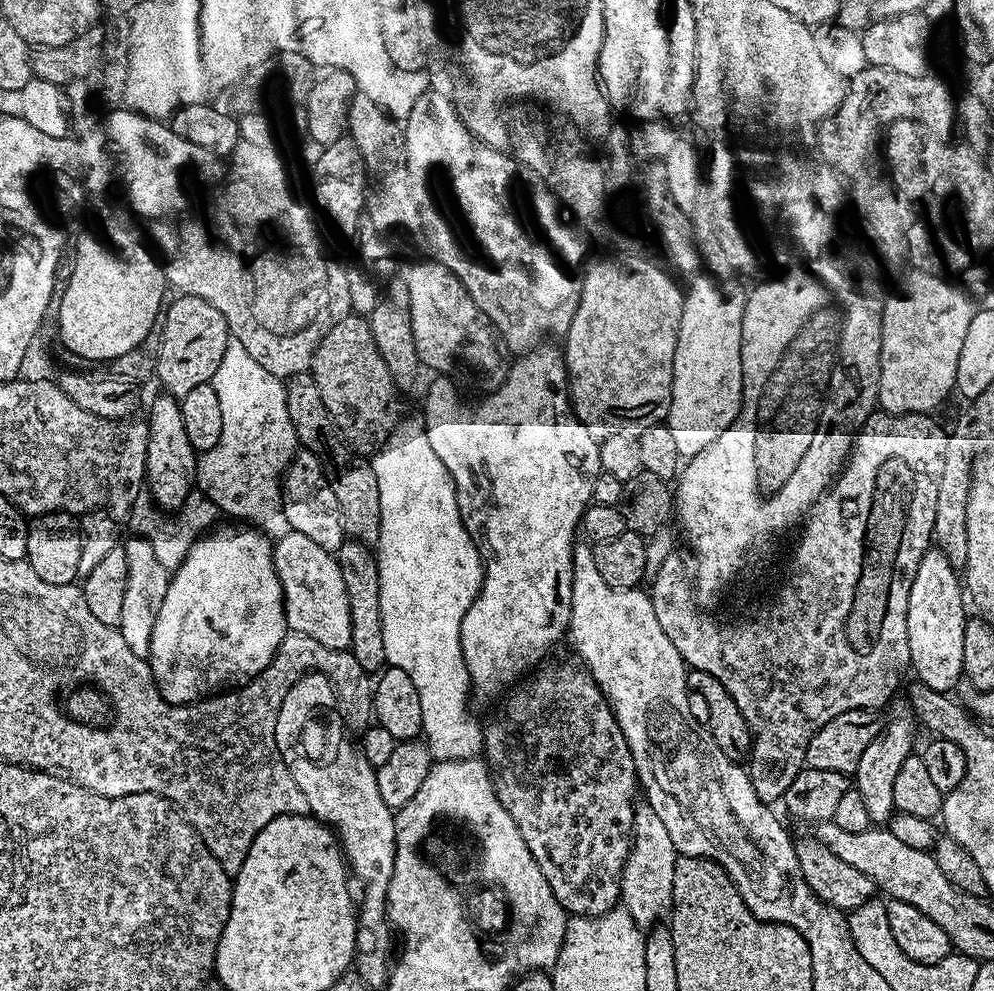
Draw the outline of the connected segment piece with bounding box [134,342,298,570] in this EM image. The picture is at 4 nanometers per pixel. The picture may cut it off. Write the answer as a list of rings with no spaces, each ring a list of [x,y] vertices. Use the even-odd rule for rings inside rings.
[[[232,342],[218,362],[210,383],[218,398],[218,410],[222,412],[222,432],[216,445],[196,462],[194,484],[199,491],[200,488],[204,491],[205,497],[199,494],[186,497],[173,520],[152,516],[151,507],[137,507],[134,512],[136,524],[141,528],[137,529],[154,546],[158,562],[169,570],[175,570],[193,542],[217,523],[216,508],[228,516],[237,516],[240,519],[237,521],[263,532],[273,541],[286,538],[286,534],[293,531],[284,513],[282,477],[298,445],[286,410],[285,381],[262,370],[240,344]]]

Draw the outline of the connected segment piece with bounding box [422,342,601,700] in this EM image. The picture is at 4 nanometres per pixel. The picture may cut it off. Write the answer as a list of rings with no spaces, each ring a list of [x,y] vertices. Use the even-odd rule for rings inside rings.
[[[552,342],[541,343],[539,346],[520,354],[525,354],[525,356],[518,357],[514,362],[512,360],[502,386],[480,398],[477,404],[464,404],[463,398],[456,393],[455,386],[448,381],[448,378],[436,378],[436,381],[429,386],[428,393],[424,396],[422,419],[426,430],[426,438],[434,449],[434,454],[438,454],[438,458],[442,458],[442,466],[446,466],[446,470],[450,474],[450,478],[456,487],[456,502],[460,517],[470,534],[470,538],[476,543],[476,548],[480,551],[480,559],[484,561],[484,581],[480,587],[480,593],[470,606],[470,610],[466,610],[466,618],[462,618],[462,626],[460,627],[462,654],[466,662],[470,688],[475,699],[477,696],[480,700],[492,700],[495,696],[500,695],[500,697],[503,697],[513,685],[523,681],[545,659],[543,656],[560,639],[565,639],[568,623],[570,622],[570,610],[572,609],[572,550],[578,540],[578,529],[584,511],[589,504],[593,503],[594,482],[601,474],[599,443],[590,433],[585,431],[572,410],[568,395],[567,373],[564,371],[564,357],[561,349],[557,345],[555,348],[554,345],[548,343]]]

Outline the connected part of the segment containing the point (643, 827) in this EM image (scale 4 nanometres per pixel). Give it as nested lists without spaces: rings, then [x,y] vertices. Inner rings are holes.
[[[647,802],[637,803],[632,827],[632,849],[620,879],[620,899],[622,906],[630,910],[630,918],[634,918],[634,922],[642,930],[659,925],[663,921],[660,919],[669,915],[673,905],[672,891],[677,855],[674,842],[670,842],[670,834],[662,823],[662,818],[654,814]]]

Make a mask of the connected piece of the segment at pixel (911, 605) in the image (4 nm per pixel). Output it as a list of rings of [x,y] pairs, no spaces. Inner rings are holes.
[[[929,547],[910,586],[906,626],[912,659],[911,671],[916,671],[915,679],[930,686],[930,690],[951,693],[964,675],[962,638],[969,621],[969,617],[964,616],[964,604],[966,608],[962,580],[957,569],[945,560],[939,548]]]

